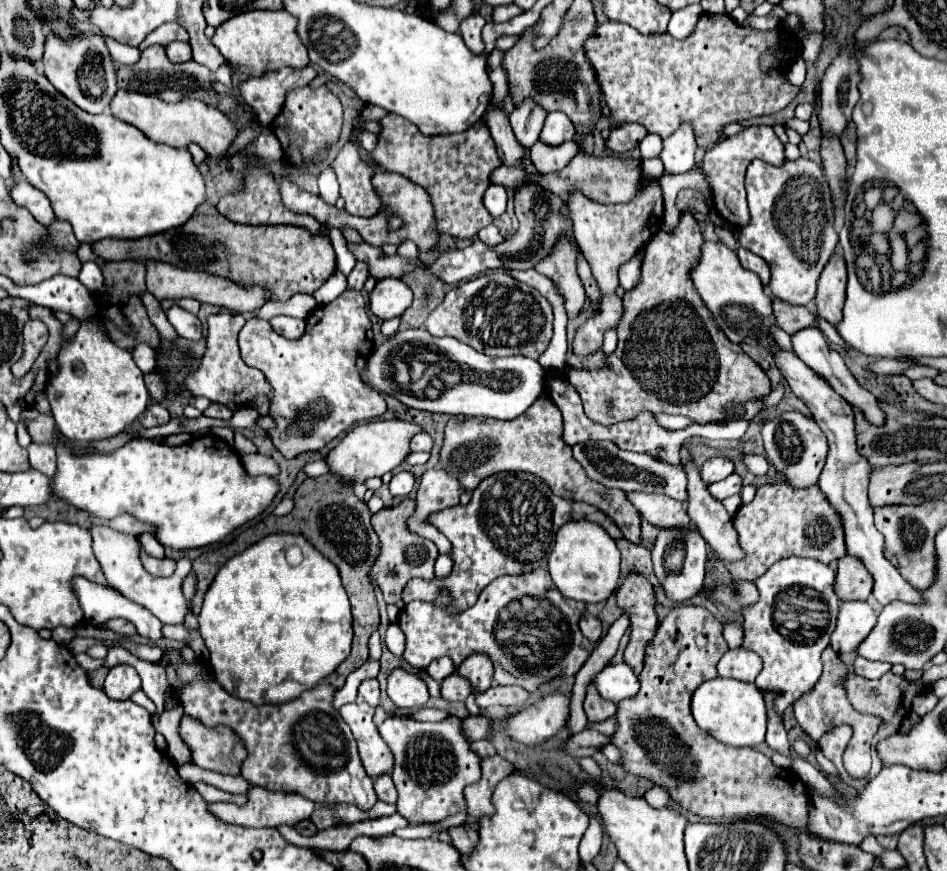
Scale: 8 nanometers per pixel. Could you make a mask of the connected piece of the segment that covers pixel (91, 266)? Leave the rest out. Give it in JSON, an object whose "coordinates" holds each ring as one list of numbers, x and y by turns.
{"coordinates":[[88,261,88,263,82,265,82,271,80,271,78,279,90,293,98,293,100,287,104,285,104,275,94,261]]}

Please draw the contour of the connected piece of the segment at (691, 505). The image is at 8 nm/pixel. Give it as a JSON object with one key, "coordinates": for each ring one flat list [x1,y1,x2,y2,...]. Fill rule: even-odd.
{"coordinates":[[686,445,680,447,680,461,688,475,688,515,692,523,700,529,700,535,708,541,708,545,718,553,722,561,736,561,736,557,740,557,740,547,736,545,736,531,732,529,732,517,726,513,724,505,708,493,708,485,702,481,700,469,694,465,690,449]]}

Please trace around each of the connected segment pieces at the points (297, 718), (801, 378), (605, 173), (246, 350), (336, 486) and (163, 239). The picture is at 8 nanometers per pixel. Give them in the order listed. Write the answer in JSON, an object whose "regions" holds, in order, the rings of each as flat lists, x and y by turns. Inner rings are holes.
{"regions":[[[202,681,184,687,178,697,190,717,208,727,228,725,238,733,248,749,240,773,246,781,266,789,294,791,314,803,352,803,362,811,370,811,378,801,374,783,360,765,348,725,332,709,334,693,336,687,322,683,286,703,254,705,230,695,216,681]],[[780,349,778,355,774,357,774,363,780,369,782,377,788,381,794,395,800,397,808,405,808,409,812,411,812,417,816,419,816,423,828,437,830,451,828,451,828,459,822,469,818,485,826,493,828,501,832,501,832,505,836,505,836,511,840,513,840,517,844,521,848,555,860,557,860,561,864,561,866,569,872,573,874,597,878,599,878,603,882,603,882,605,888,605,892,601,904,601,904,603,914,603,914,605,922,603,922,593,918,589,914,589,908,581,904,581,904,577,900,575,896,565,892,565,884,557,884,537,874,527,872,509,868,505,868,493,866,493,872,467,868,465,868,461,864,461,864,457,860,457,860,453,856,453,856,433,854,433,854,417,852,417,850,405,796,355]],[[580,151,560,173,552,175,528,175,522,169,516,167,502,167,492,173,492,183,500,183,504,187,514,189,521,187,524,183,536,183,542,189,550,189,556,195,566,197,568,191,580,189,586,197,600,201,600,203,626,203,636,195,636,183,642,175,640,159,630,157,594,157,584,151]],[[344,291,336,301,330,305,316,308,307,318,307,323,314,333,309,337,300,337,294,341,288,341,280,337,268,321,260,321,252,317,246,321,246,325,240,331,240,355,246,365,256,367,264,373,266,381,272,387,270,397,270,417,274,419,274,427,268,429,268,437,272,439,274,447,286,457,294,459,300,453,306,451,320,451,336,439,338,435,346,433,350,427,354,427,358,421,368,421,374,417,380,417,386,413,386,401,380,393,374,389,366,389,366,385,360,381,360,371,368,355,372,353,374,341,372,341,372,321,366,313,366,301,360,291]],[[332,473,316,477,316,479,312,479,312,477,306,479,298,487,294,501,296,501,296,507,286,517,268,515,254,527,248,527,246,531,242,531,238,535,238,539,234,539,232,543,222,545,216,551,208,551,208,553,200,555,192,563,192,573,196,575,196,595,192,599,192,613,194,615,200,613,202,599,204,599,210,583,214,581,216,573,220,571,220,567,228,561,228,557,242,553,246,547,250,547,252,543,256,543,258,539,262,539,270,533,300,533,300,535,308,537,312,541,312,545,338,567,338,571,342,575,344,589,350,597,352,617,354,617,354,641,352,641,350,655,336,669,338,675,348,675,368,659,368,639,378,629,378,621,380,621,378,605,376,605,376,597,374,597,374,583,370,579,370,567,374,565,376,557,380,555,380,541,378,541,378,535,374,533,372,521,370,521,372,513,370,513,368,505,354,495,352,485]],[[210,203,200,205,180,229,132,241,104,239,92,243,92,249,106,261,158,259,184,269,214,273,242,287,258,285,270,293,270,301,288,301,296,293,314,293,336,271,336,255,328,237,312,237,306,229,292,225,254,227,232,223]]]}

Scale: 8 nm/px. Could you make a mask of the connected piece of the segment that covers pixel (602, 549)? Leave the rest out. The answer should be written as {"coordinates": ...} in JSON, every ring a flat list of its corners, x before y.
{"coordinates":[[568,521,556,535,556,543,548,559,548,569,552,581,564,597,582,603,598,603,606,601,618,587,620,551,606,529,594,521]]}

